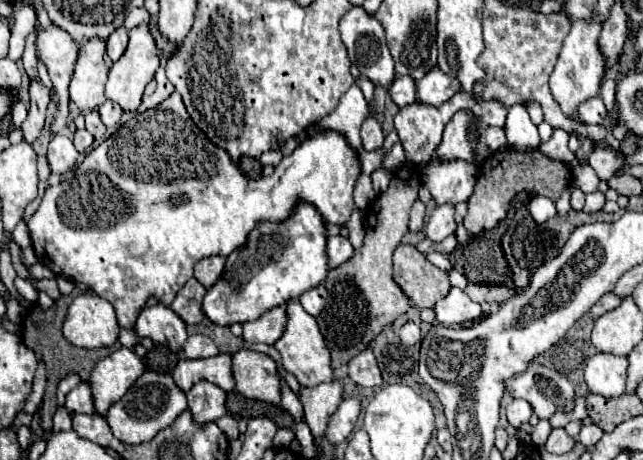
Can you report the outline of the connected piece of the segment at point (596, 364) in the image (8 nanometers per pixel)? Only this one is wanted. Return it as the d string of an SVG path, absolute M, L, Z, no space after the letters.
M597 353L585 365L585 381L591 393L603 397L619 397L625 393L627 357Z

